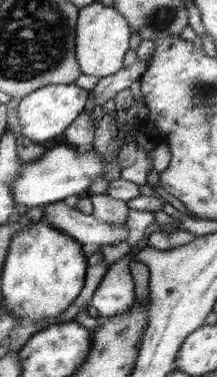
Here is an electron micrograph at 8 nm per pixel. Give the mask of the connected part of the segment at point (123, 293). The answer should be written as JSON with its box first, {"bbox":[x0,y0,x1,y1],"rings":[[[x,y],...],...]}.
{"bbox":[90,250,137,317],"rings":[[[130,250],[107,268],[90,301],[99,317],[120,317],[135,306],[137,299],[130,273],[130,262],[135,261],[135,256],[136,252]]]}

